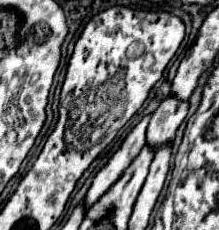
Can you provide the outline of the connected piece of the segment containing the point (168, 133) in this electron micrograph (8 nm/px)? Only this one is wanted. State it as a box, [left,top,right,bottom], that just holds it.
[147,98,187,152]

